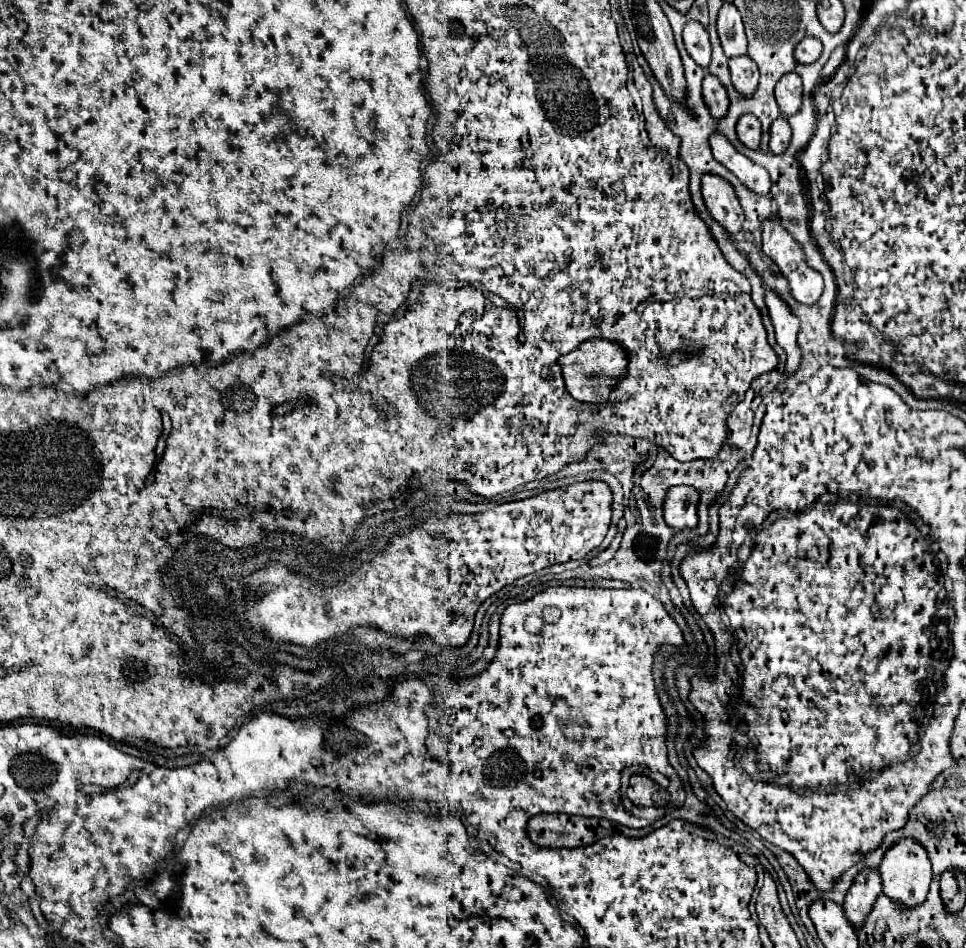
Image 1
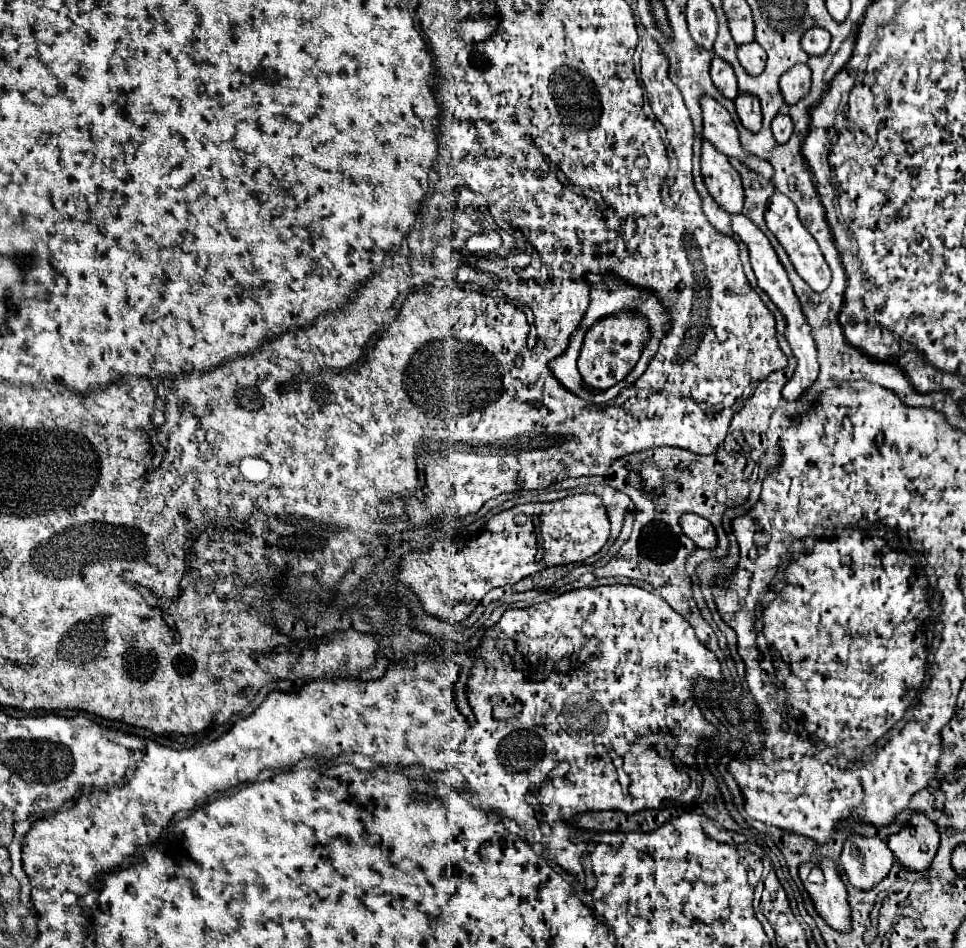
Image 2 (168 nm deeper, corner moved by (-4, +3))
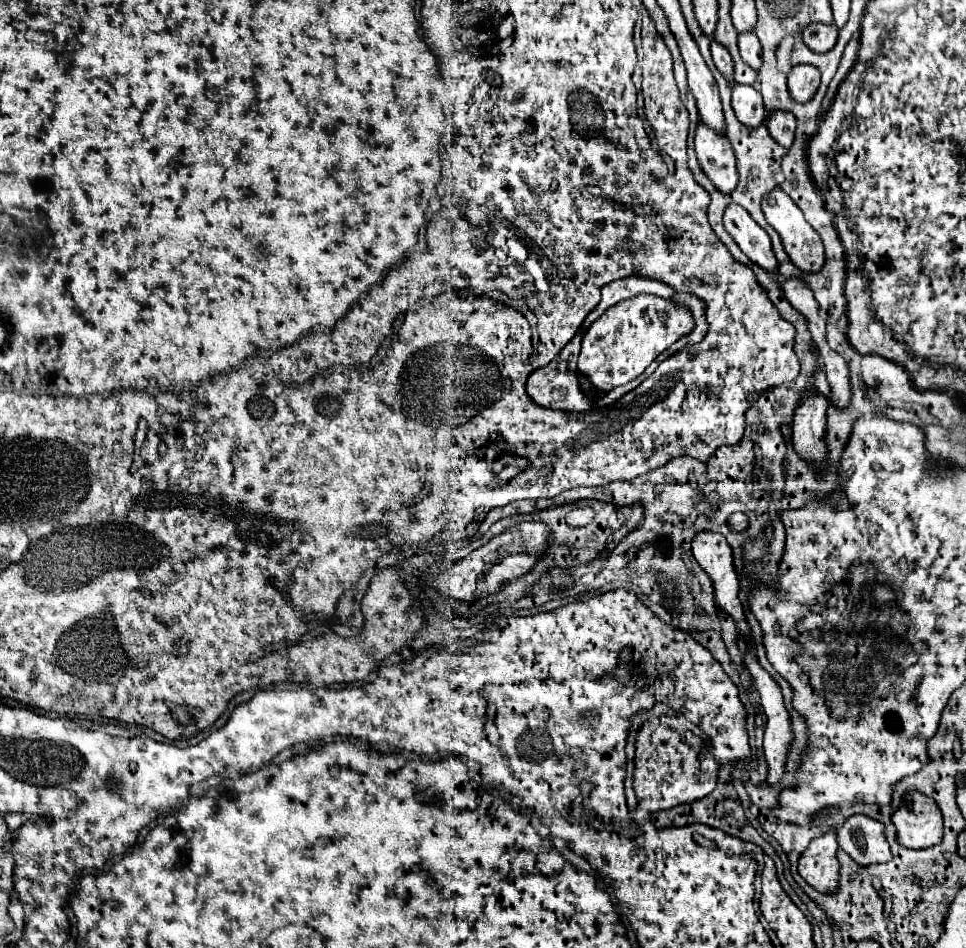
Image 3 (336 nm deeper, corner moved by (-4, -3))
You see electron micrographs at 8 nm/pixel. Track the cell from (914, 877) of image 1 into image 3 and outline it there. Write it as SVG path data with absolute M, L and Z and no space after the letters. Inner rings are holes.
M913 793L911 803L895 811L891 821L897 829L897 843L907 849L927 849L943 837L941 811L921 793Z

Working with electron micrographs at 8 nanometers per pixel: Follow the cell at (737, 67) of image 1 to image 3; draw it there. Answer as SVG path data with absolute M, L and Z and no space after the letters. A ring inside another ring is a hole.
M745 33L745 35L739 35L739 53L741 53L741 59L755 71L759 71L759 67L763 65L763 59L761 59L761 43L757 39L755 33Z

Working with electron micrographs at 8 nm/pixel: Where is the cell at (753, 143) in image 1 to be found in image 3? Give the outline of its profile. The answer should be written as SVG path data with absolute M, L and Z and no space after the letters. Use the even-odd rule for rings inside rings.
M749 85L733 87L733 111L737 119L747 127L759 127L765 121L765 107L761 93Z

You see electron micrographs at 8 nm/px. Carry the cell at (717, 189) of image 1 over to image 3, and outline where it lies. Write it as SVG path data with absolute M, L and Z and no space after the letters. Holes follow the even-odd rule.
M699 125L695 131L695 151L705 175L713 181L715 189L731 195L737 187L737 169L735 153L727 137L719 137L713 129Z

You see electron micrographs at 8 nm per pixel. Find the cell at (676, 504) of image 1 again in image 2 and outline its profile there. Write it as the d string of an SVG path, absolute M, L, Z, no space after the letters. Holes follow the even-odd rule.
M687 513L681 517L683 533L701 549L715 549L717 547L717 533L713 525L695 513Z

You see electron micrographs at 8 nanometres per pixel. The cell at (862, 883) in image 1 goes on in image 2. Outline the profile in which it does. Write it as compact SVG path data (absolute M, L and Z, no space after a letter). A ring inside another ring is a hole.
M857 833L849 835L843 853L841 867L847 871L851 885L859 889L871 889L877 885L893 867L895 857L883 839L869 839Z

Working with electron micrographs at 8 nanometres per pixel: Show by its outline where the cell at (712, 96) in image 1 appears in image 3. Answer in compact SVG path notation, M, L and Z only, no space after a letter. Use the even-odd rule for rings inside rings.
M711 43L711 55L713 55L713 61L715 61L715 67L721 71L721 75L731 83L733 81L733 61L731 61L731 55L727 53L727 49L719 43Z

